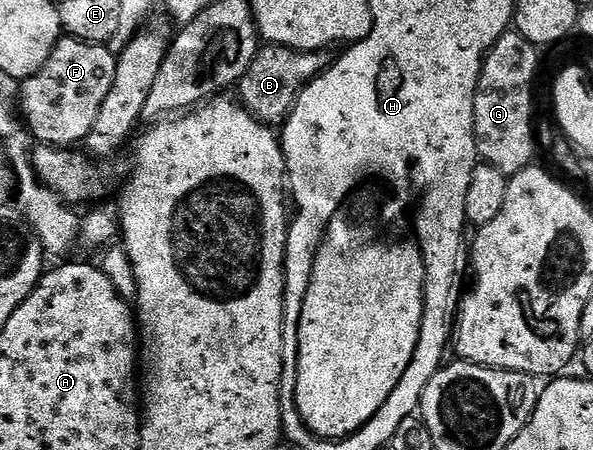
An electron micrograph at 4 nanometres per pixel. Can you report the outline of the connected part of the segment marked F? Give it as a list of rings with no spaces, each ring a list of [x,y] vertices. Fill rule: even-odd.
[[[69,36],[59,38],[44,68],[40,68],[36,76],[25,79],[18,91],[16,106],[29,137],[33,141],[35,138],[35,143],[59,148],[74,148],[77,142],[78,145],[85,143],[92,124],[96,124],[96,112],[100,112],[100,104],[104,96],[108,96],[117,63],[109,45],[82,42]]]

